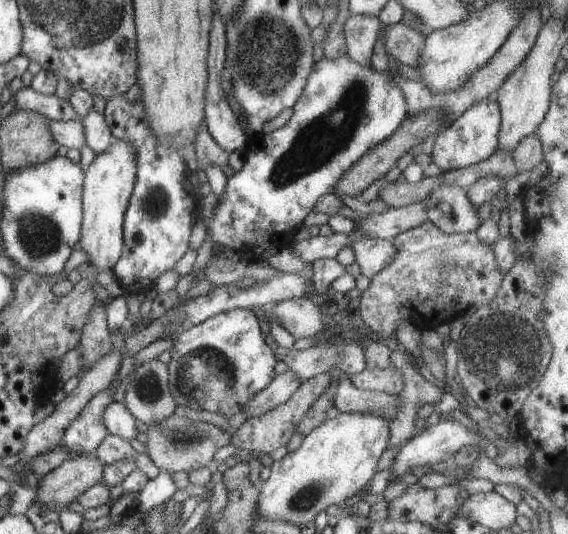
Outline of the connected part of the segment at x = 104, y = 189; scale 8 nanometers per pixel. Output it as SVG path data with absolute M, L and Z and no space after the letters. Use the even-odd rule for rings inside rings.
M115 139L100 154L92 159L92 162L84 171L82 185L82 224L80 227L79 245L89 255L87 264L95 266L98 271L109 268L110 270L119 259L122 250L122 225L125 210L135 183L137 162L136 148L131 141Z

